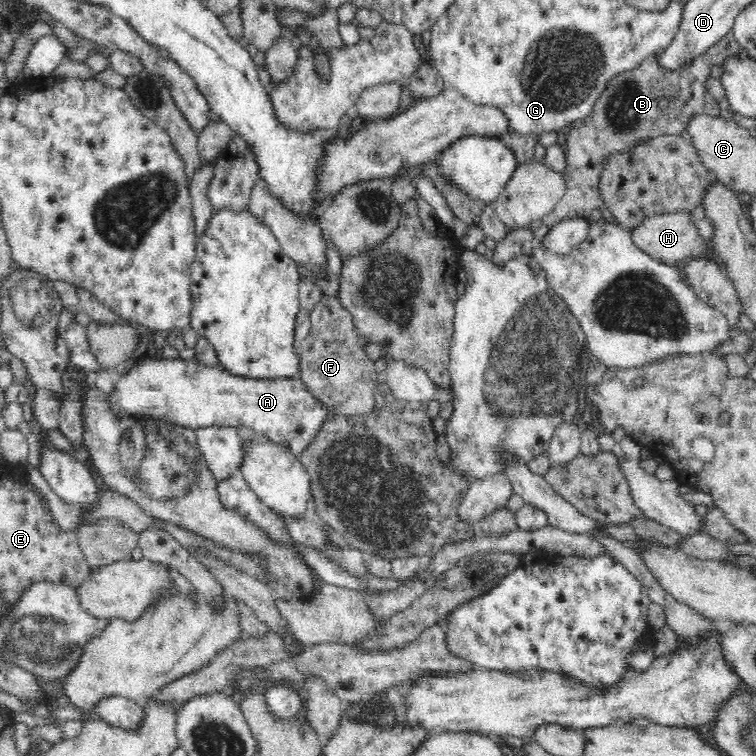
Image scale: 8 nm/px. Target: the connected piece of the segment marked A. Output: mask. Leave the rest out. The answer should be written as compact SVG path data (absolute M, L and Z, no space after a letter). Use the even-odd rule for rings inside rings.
M147 359L127 373L117 375L115 389L109 394L110 406L118 416L159 419L183 428L243 428L257 436L284 445L300 456L322 425L332 416L329 408L316 398L302 379L294 376L252 378L238 376L222 367L210 367L192 360Z

